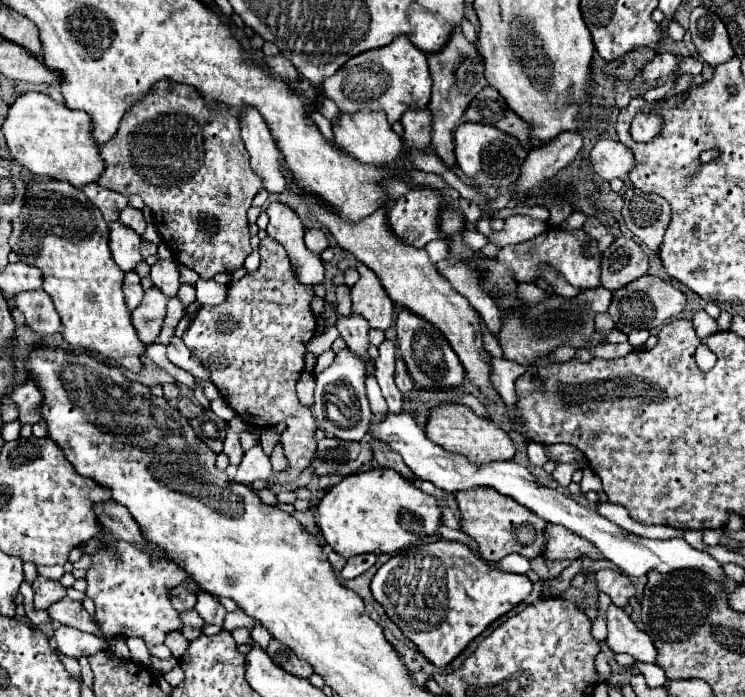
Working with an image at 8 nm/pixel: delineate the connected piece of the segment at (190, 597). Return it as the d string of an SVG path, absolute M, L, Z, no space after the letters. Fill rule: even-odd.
M174 587L174 591L170 591L170 601L176 611L186 611L196 605L196 593L190 593L186 587Z

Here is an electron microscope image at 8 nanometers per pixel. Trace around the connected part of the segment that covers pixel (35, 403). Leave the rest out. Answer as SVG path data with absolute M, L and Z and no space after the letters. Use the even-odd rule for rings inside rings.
M32 379L14 387L10 397L20 409L20 417L18 417L20 423L34 425L42 419L42 395L38 391L38 385Z

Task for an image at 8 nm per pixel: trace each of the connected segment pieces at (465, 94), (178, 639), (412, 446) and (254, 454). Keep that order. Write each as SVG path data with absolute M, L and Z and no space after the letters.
M454 27L446 47L438 53L428 53L428 63L430 63L430 73L432 73L432 97L430 97L430 109L434 113L434 129L432 129L432 147L436 149L436 153L442 157L444 163L454 165L454 139L452 133L456 129L456 125L460 123L460 117L464 115L466 107L470 105L470 101L488 85L486 77L484 77L484 69L482 69L482 57L476 49L476 45L472 45L460 27Z
M170 631L170 635L166 637L164 645L172 651L172 655L174 655L176 659L180 659L182 653L186 651L186 647L188 647L188 639L186 639L180 631Z
M386 413L386 417L382 421L370 423L368 435L372 439L378 439L378 441L386 443L388 447L392 447L392 451L400 453L404 463L412 469L412 473L418 479L432 481L434 485L438 485L440 489L450 491L450 493L470 489L470 487L476 487L476 485L494 487L496 491L516 499L518 503L522 503L524 507L528 507L538 517L546 519L548 523L560 523L566 529L574 531L576 535L588 539L606 559L610 559L616 567L620 567L630 577L646 575L652 569L656 569L660 573L668 573L668 571L674 571L674 569L698 569L698 571L704 571L708 577L712 577L716 581L722 581L724 571L722 571L720 563L716 559L712 559L708 553L696 551L684 539L666 539L666 541L658 539L656 541L656 539L644 539L644 537L638 537L634 533L628 533L626 529L622 529L622 527L614 525L612 521L604 519L602 515L598 515L592 507L580 505L572 497L566 497L566 495L562 495L562 493L558 493L554 489L548 489L548 487L540 485L536 481L536 477L520 463L514 463L514 461L494 461L494 463L486 463L486 465L468 463L464 457L452 455L446 449L432 443L426 437L424 429L418 427L418 423L414 421L414 417L410 413L400 413L400 415Z
M250 426L248 431L256 437L259 443L244 453L242 463L238 465L236 481L242 485L252 485L256 479L268 481L272 477L272 465L270 465L270 459L264 455L256 427Z

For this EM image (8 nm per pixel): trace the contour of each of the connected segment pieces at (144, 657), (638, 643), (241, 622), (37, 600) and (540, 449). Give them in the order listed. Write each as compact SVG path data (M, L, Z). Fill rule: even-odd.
M126 639L128 647L130 647L130 653L132 653L132 661L134 663L140 663L142 667L148 667L150 661L148 661L148 649L144 645L142 639Z
M610 605L608 607L608 637L606 645L614 653L628 653L636 657L642 663L654 663L656 661L656 647L650 643L650 637L640 631L634 621L624 613L624 609Z
M234 611L234 613L228 613L226 619L224 619L224 629L238 629L238 627L254 627L256 621L252 617L248 617L244 611Z
M38 577L32 583L34 589L34 609L48 609L52 603L60 601L62 597L66 597L66 589L58 583L58 581L50 581L50 579L42 579Z
M529 442L527 445L529 461L535 466L543 466L547 461L543 444L537 442Z

